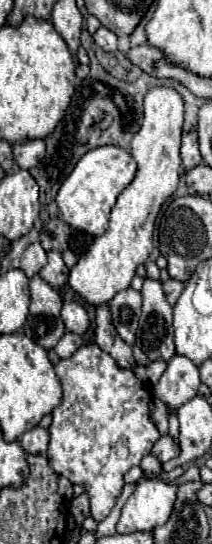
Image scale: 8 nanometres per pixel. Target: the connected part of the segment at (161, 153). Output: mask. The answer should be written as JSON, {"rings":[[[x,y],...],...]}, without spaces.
{"rings":[[[154,87],[146,93],[144,97],[144,121],[140,131],[134,135],[132,139],[132,157],[138,163],[138,171],[134,181],[118,195],[116,205],[112,207],[110,213],[110,225],[106,229],[104,235],[96,237],[92,247],[88,249],[86,255],[82,255],[78,259],[78,263],[74,265],[74,269],[70,271],[70,281],[68,285],[80,293],[90,305],[100,305],[100,303],[108,303],[118,291],[128,289],[130,281],[134,277],[134,271],[140,263],[146,263],[152,251],[152,235],[154,235],[154,221],[156,215],[162,207],[162,203],[178,189],[178,181],[180,181],[180,135],[182,135],[182,121],[184,121],[184,101],[180,97],[180,93],[172,87]]]}

